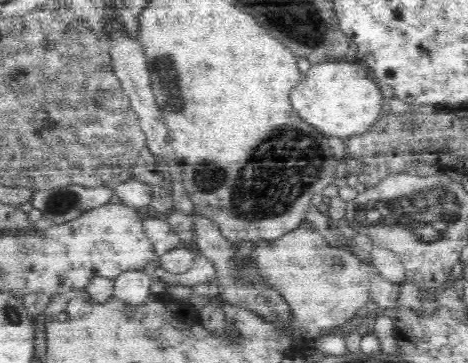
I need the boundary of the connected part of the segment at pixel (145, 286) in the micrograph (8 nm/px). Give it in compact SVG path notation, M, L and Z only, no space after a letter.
M131 269L114 279L113 297L127 305L143 305L151 295L151 278L143 269Z

